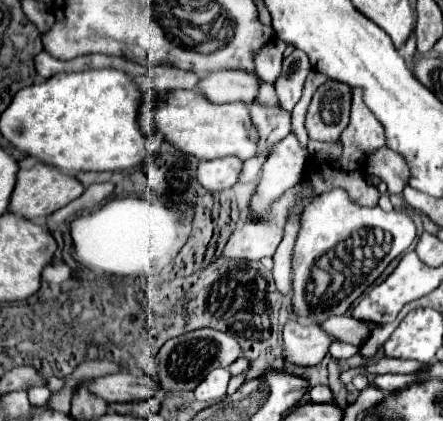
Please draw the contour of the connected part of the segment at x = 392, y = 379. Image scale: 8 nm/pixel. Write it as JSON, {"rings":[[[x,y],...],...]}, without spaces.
{"rings":[[[379,375],[373,383],[391,393],[399,391],[399,387],[407,387],[407,383],[415,383],[415,375]]]}

